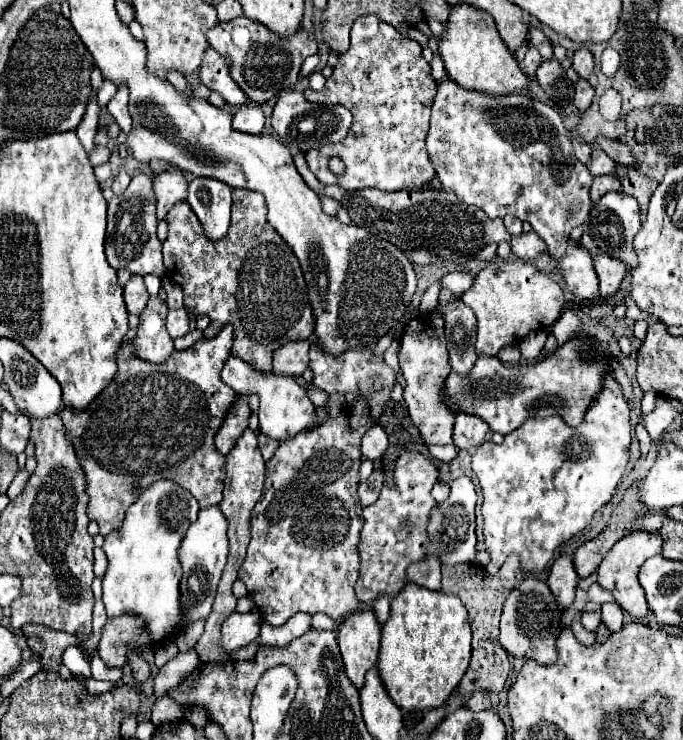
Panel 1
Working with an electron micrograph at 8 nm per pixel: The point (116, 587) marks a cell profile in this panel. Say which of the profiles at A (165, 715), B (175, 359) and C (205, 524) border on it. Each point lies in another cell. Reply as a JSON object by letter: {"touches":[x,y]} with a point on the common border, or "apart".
{"A":"apart","B":{"touches":[146,488]},"C":{"touches":[182,570]}}

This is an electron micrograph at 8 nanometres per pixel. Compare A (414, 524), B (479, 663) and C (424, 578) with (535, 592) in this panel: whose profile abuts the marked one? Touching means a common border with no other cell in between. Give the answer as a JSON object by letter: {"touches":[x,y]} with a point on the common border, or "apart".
{"A":"apart","B":{"touches":[500,618]},"C":"apart"}

